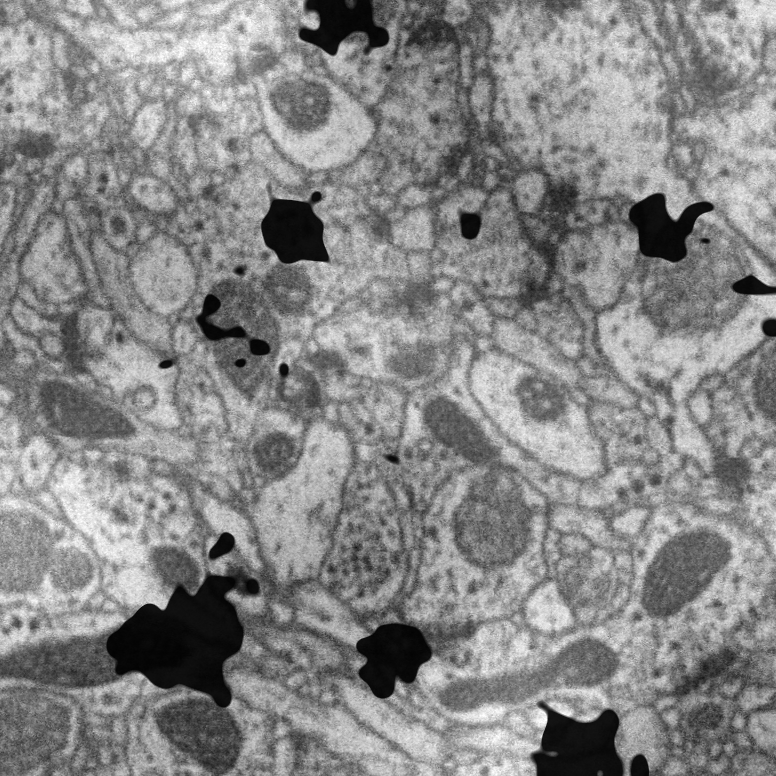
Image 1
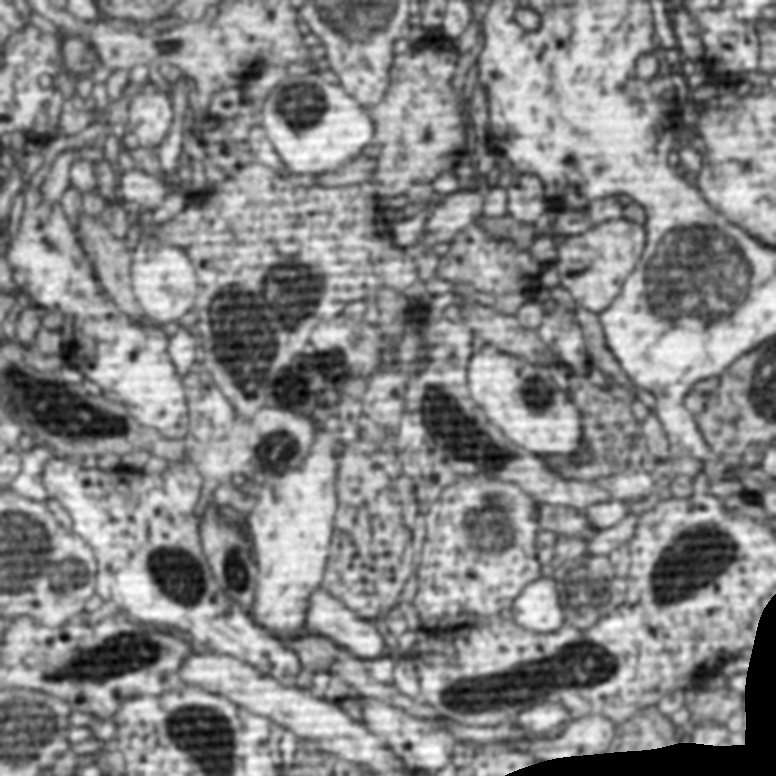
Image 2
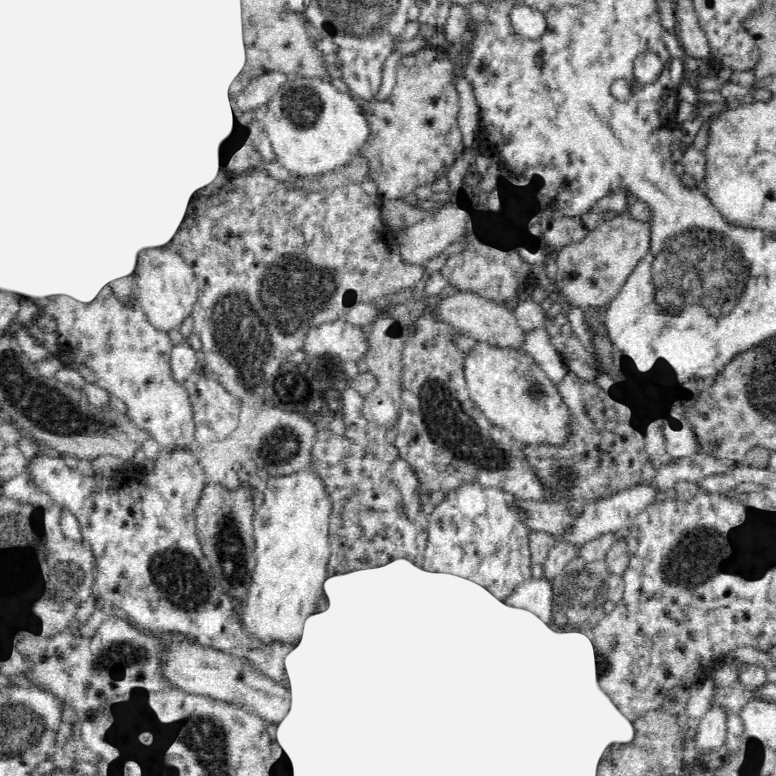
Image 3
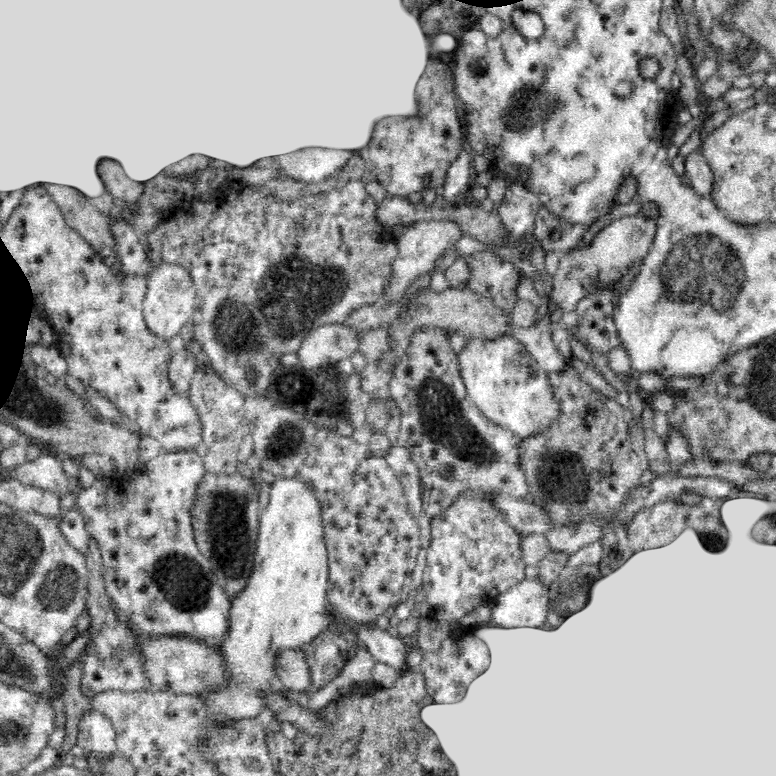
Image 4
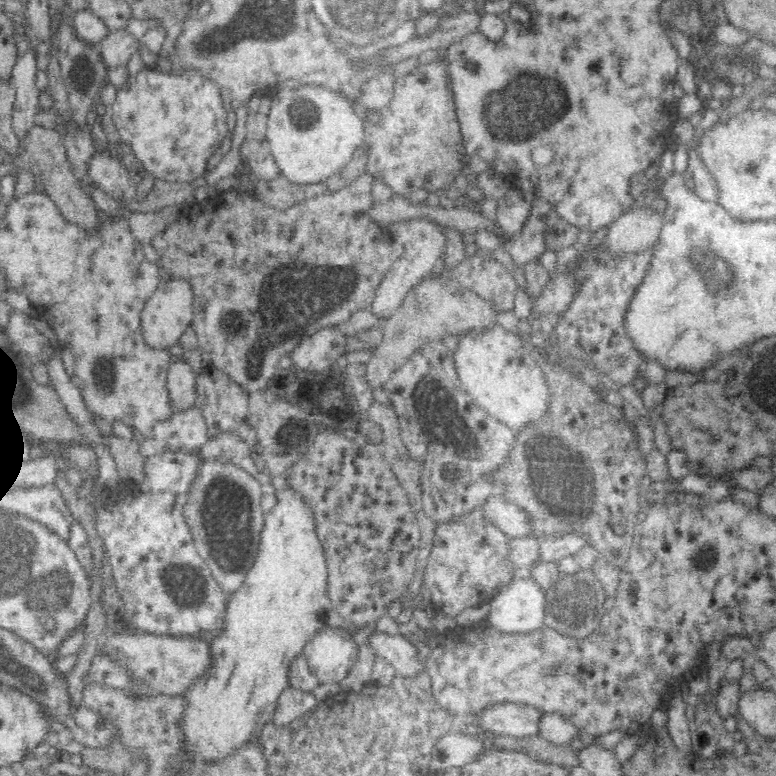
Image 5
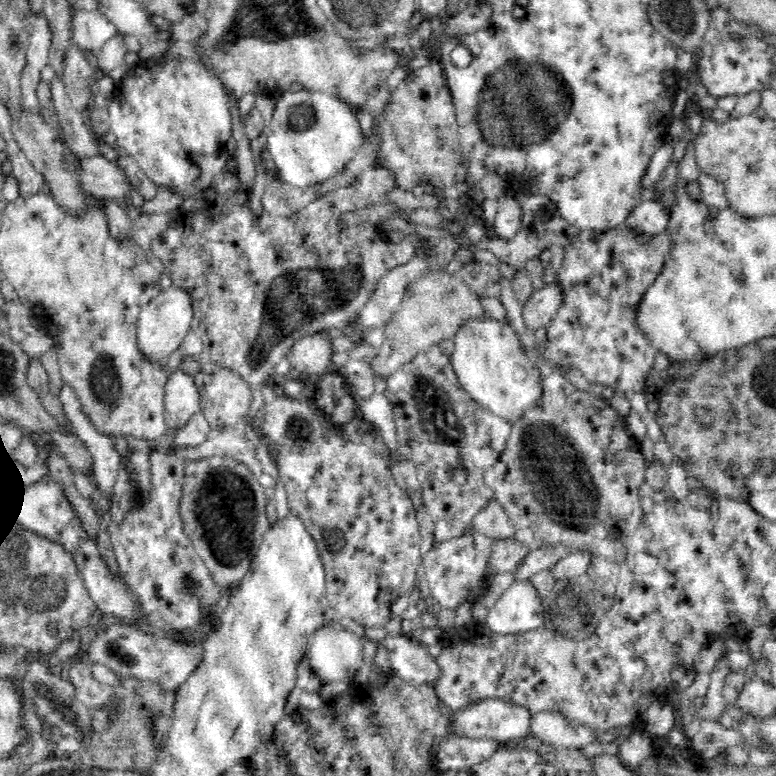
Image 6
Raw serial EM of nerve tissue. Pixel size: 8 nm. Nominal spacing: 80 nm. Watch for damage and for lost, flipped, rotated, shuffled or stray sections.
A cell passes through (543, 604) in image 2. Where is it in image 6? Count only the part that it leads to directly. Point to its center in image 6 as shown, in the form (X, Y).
(520, 609)

